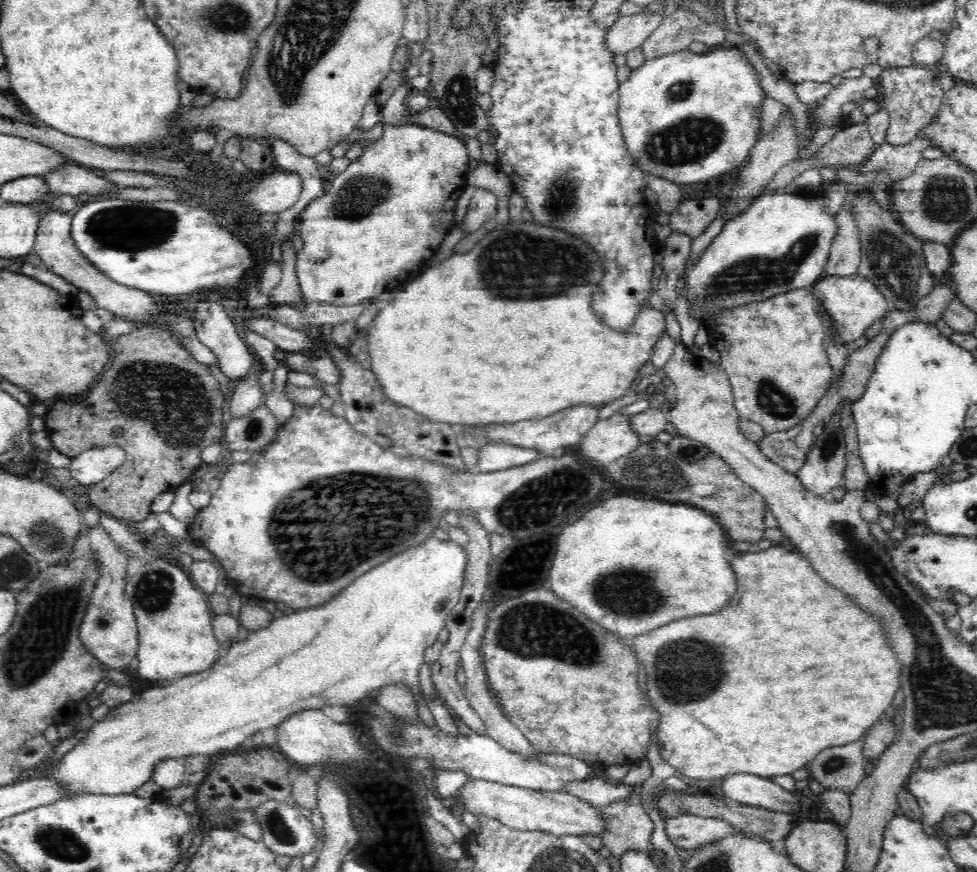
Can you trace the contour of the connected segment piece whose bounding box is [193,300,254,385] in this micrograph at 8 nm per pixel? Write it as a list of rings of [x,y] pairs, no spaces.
[[[203,300],[195,306],[196,314],[193,322],[198,340],[202,341],[218,357],[218,366],[232,385],[242,377],[245,377],[252,368],[252,354],[248,351],[248,345],[242,341],[242,333],[236,330],[230,315],[224,311],[224,306],[214,300]]]

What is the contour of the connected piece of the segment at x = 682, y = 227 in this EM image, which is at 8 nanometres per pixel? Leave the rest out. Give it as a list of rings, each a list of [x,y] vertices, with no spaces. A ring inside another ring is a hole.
[[[719,198],[685,199],[670,214],[672,230],[684,233],[692,240],[702,234],[719,214]]]

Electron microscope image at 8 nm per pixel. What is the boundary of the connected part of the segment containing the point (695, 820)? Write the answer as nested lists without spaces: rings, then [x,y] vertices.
[[[684,813],[671,819],[665,818],[665,832],[676,847],[694,850],[724,840],[736,834],[737,830],[719,818]]]

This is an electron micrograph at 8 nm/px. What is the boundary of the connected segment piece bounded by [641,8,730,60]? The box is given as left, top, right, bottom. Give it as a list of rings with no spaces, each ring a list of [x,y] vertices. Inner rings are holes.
[[[678,8],[670,16],[664,18],[658,24],[658,28],[648,35],[648,38],[641,44],[642,53],[646,60],[652,60],[680,50],[688,50],[691,42],[706,43],[709,48],[714,48],[726,44],[725,38],[729,32],[726,23],[705,22],[705,20],[701,20],[696,14],[690,11],[680,11],[680,8]]]

